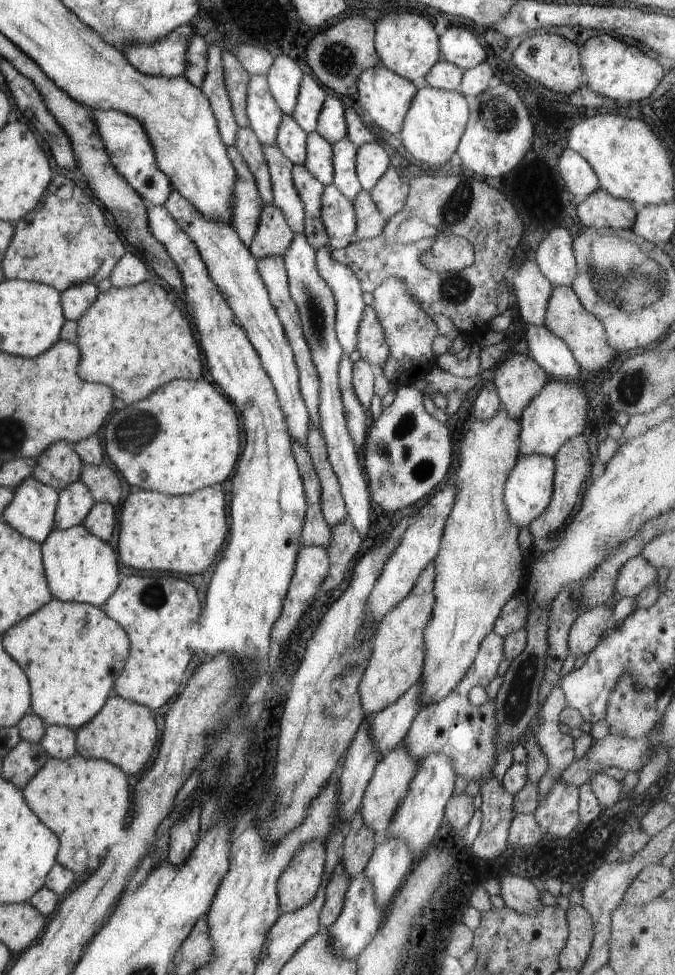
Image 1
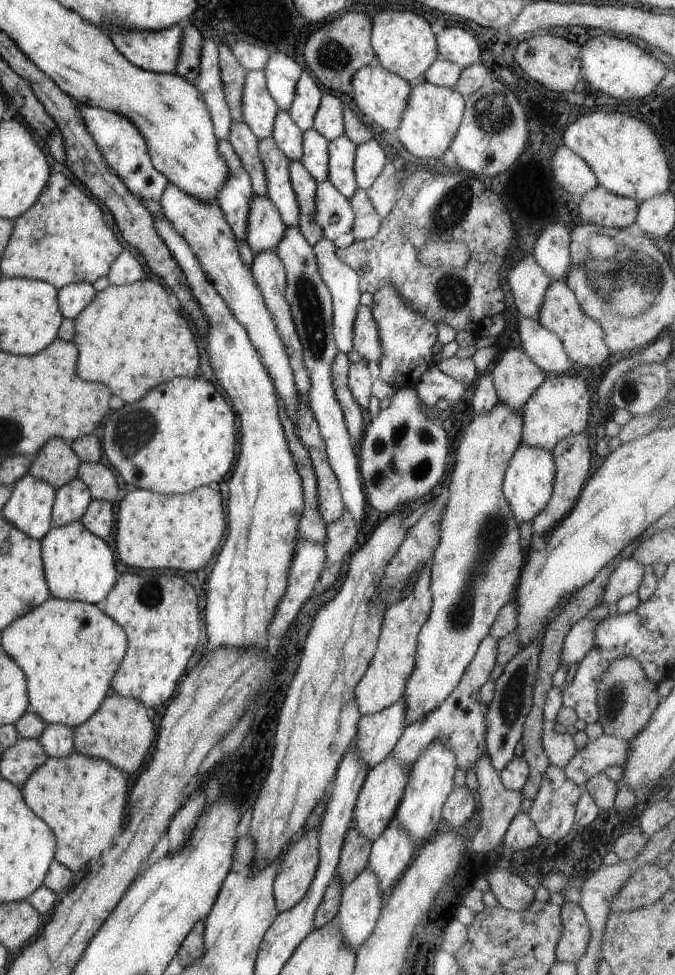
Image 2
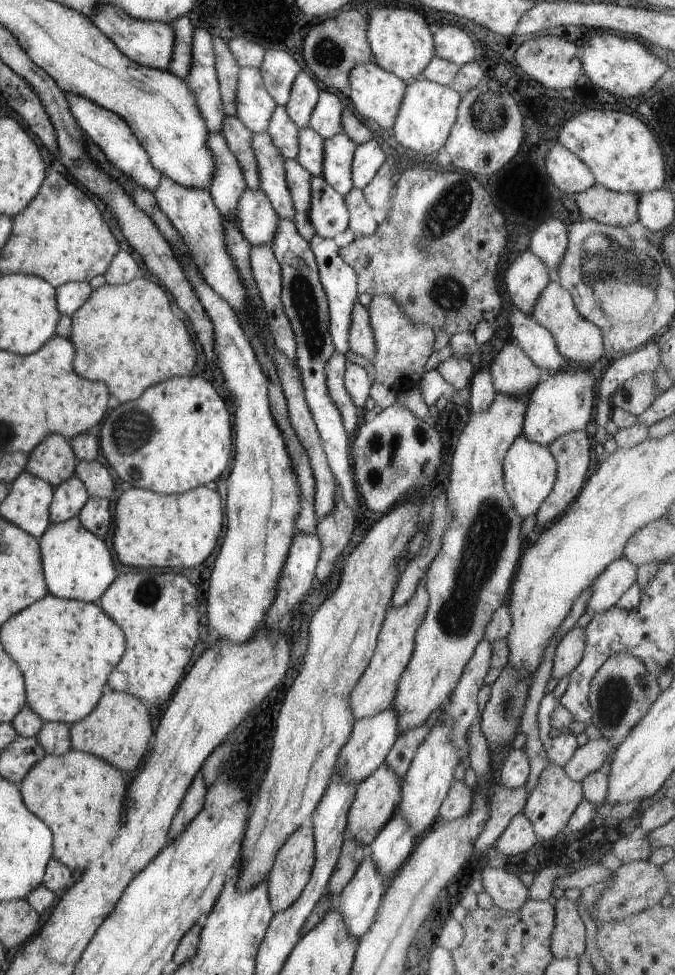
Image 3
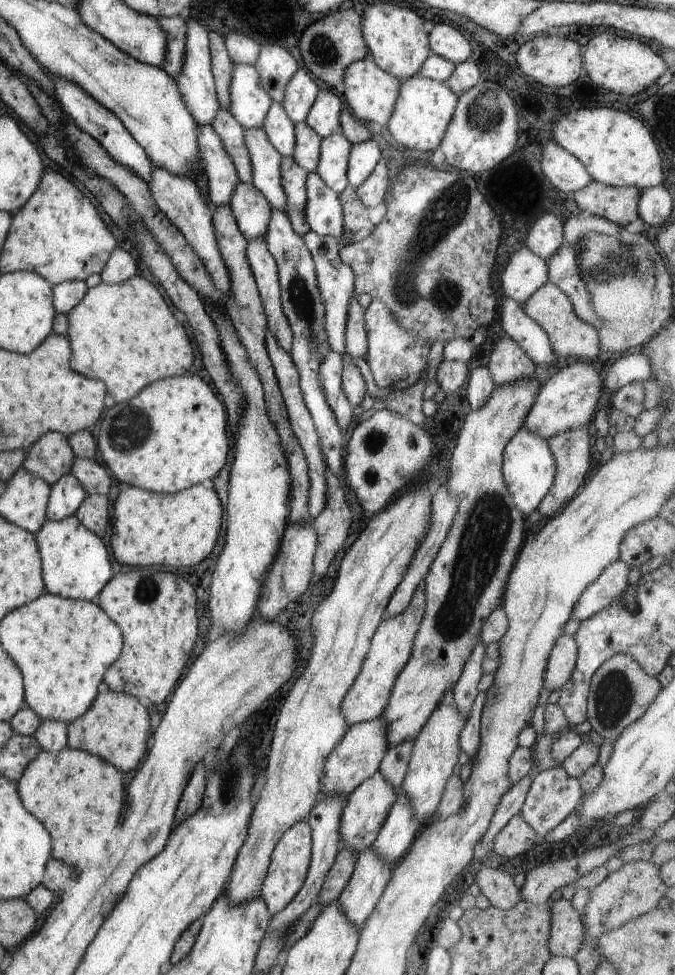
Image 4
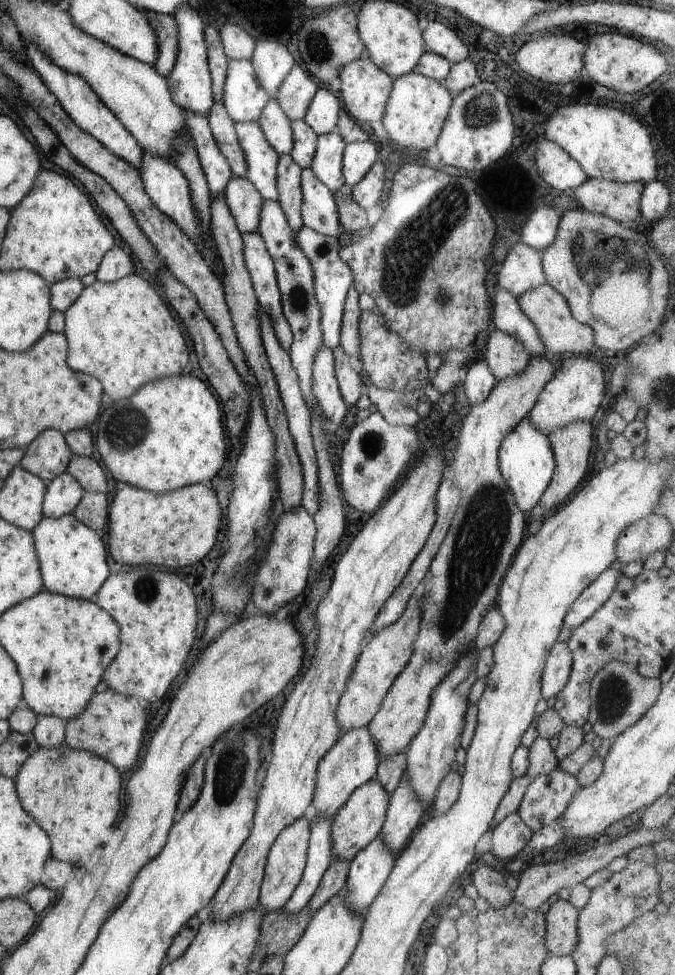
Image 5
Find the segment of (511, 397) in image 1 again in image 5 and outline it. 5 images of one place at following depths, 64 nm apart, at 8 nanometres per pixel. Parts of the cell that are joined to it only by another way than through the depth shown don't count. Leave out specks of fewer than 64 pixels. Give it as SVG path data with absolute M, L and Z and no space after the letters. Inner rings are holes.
M496 328L486 342L485 361L498 381L517 375L526 368L530 354L518 338Z

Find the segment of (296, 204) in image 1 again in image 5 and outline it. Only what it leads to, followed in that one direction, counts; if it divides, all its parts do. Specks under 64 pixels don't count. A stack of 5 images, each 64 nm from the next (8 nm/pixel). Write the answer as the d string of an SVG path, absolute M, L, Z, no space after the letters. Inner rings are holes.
M257 121L237 122L234 128L246 159L245 178L264 199L277 201L277 166L280 155L266 140Z

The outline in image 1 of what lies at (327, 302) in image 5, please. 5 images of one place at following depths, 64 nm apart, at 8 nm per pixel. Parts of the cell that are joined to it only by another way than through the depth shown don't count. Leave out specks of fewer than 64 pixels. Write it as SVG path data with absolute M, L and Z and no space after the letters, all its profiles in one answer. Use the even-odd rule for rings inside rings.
M330 245L322 246L316 250L315 264L322 279L330 286L332 293L334 294L334 299L336 302L336 335L338 342L342 344L342 348L346 350L349 356L356 349L356 344L358 344L358 328L362 324L362 318L364 318L364 312L366 312L366 303L363 300L363 291L361 288L360 280L354 275L354 272L336 262L332 258L332 250Z

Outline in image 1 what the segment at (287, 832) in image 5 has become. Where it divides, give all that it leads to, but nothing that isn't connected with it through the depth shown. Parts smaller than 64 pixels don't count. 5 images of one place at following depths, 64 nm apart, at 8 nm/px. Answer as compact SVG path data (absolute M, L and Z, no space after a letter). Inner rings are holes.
M310 840L302 844L277 882L281 915L300 910L316 900L316 892L324 880L324 868L326 846L323 842Z

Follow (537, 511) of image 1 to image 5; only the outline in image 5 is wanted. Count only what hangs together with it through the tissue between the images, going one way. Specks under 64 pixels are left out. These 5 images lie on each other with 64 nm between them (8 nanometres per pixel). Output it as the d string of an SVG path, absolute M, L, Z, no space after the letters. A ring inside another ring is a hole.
M524 417L502 440L498 451L498 466L508 483L518 508L530 512L550 484L556 463L549 435L540 432L528 417Z

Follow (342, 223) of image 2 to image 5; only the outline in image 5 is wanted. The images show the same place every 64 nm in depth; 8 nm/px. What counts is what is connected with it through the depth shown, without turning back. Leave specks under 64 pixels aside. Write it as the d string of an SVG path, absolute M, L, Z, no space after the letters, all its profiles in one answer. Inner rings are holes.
M310 167L302 169L300 180L303 192L303 226L310 227L324 236L338 238L343 230L339 223L334 193L315 178Z

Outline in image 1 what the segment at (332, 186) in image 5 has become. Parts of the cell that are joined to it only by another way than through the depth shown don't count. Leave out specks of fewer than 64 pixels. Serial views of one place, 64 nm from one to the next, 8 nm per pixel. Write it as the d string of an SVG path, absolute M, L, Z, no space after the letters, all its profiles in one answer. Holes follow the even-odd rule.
M346 137L332 145L334 154L334 186L350 201L362 192L356 173L357 147Z

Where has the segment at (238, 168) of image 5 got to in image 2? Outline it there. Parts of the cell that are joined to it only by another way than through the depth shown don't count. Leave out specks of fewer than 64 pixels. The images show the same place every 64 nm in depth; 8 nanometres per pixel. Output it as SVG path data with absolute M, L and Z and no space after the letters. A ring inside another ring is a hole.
M244 122L232 124L228 142L232 144L234 152L238 154L242 166L246 168L256 195L269 198L269 193L266 192L266 170L264 170L262 158L258 156L258 141L259 139Z

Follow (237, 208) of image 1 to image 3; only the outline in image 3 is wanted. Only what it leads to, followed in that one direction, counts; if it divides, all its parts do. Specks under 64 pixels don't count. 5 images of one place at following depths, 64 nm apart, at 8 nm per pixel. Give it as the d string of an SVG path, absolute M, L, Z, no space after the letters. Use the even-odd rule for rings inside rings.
M209 132L206 146L214 157L214 165L217 165L217 172L214 172L207 189L221 215L235 222L238 200L247 189L242 169L222 133Z

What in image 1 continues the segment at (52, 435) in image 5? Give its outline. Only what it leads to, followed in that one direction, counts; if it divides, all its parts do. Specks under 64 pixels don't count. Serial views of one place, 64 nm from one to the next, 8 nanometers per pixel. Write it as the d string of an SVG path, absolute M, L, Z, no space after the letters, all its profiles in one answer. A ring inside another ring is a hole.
M54 442L36 460L38 464L34 466L32 476L40 484L62 492L66 486L81 480L84 465L68 442Z

